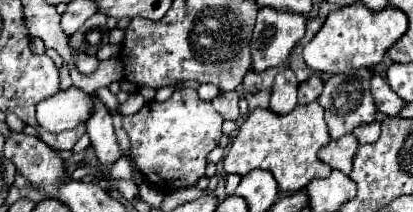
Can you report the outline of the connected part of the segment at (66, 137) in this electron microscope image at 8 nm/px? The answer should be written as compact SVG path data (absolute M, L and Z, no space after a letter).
M77 126L73 130L67 130L67 132L59 132L59 134L53 134L53 132L45 132L43 128L39 130L41 134L41 140L45 144L49 144L53 150L71 150L75 146L75 142L85 134L85 126Z

